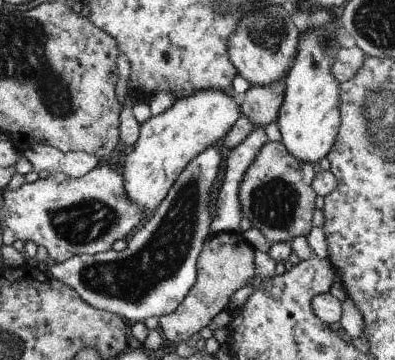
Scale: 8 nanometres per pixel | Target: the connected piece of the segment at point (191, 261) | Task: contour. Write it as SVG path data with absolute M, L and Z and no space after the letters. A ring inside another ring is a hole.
M217 144L193 158L166 200L131 236L125 250L76 255L66 262L49 261L47 273L77 290L87 304L117 314L132 324L175 312L198 278L198 258L211 233L211 186L217 178L219 162L221 152Z

